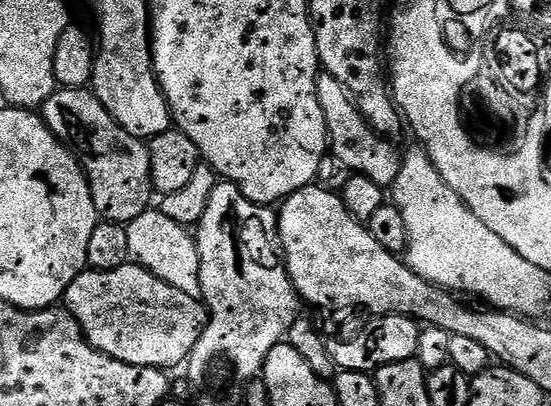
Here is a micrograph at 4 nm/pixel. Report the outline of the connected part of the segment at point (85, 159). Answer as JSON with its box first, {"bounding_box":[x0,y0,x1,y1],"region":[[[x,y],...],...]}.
{"bounding_box":[40,87,155,226],"region":[[[59,87],[43,102],[40,115],[54,137],[77,155],[90,184],[92,202],[103,221],[125,226],[148,211],[150,194],[155,189],[150,177],[147,141],[137,140],[124,126],[117,124],[93,91]]]}

